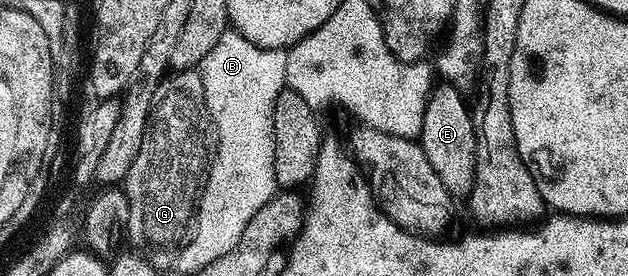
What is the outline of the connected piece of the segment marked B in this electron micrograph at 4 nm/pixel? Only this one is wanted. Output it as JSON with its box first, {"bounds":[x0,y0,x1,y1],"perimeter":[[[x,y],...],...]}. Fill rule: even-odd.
{"bounds":[196,29,286,252],"perimeter":[[[228,29],[212,45],[212,53],[204,57],[200,64],[202,80],[204,81],[204,97],[206,98],[206,109],[210,112],[210,122],[213,130],[216,132],[216,143],[218,139],[218,151],[213,156],[212,162],[208,167],[208,178],[205,180],[202,194],[198,200],[198,210],[196,212],[196,235],[199,240],[203,239],[206,243],[215,243],[219,252],[230,251],[240,241],[240,233],[244,233],[244,225],[252,221],[252,217],[261,209],[264,204],[276,194],[276,184],[274,181],[274,122],[272,113],[276,105],[276,97],[286,87],[286,51],[282,49],[271,49],[268,47],[257,47],[252,41],[248,41],[244,36],[239,35],[237,31]]]}

